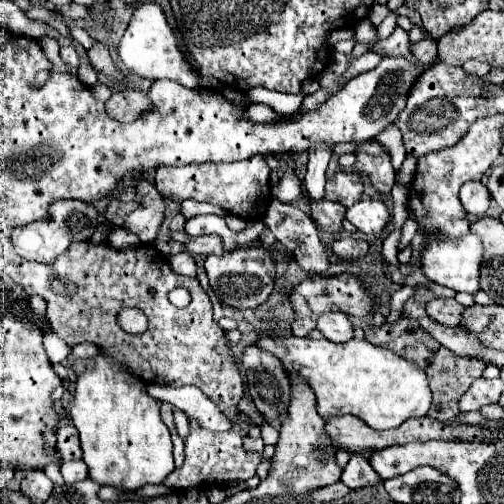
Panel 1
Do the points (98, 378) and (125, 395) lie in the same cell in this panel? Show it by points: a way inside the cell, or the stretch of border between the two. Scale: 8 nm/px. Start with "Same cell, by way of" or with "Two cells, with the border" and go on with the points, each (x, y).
Same cell, by way of (122, 390)

